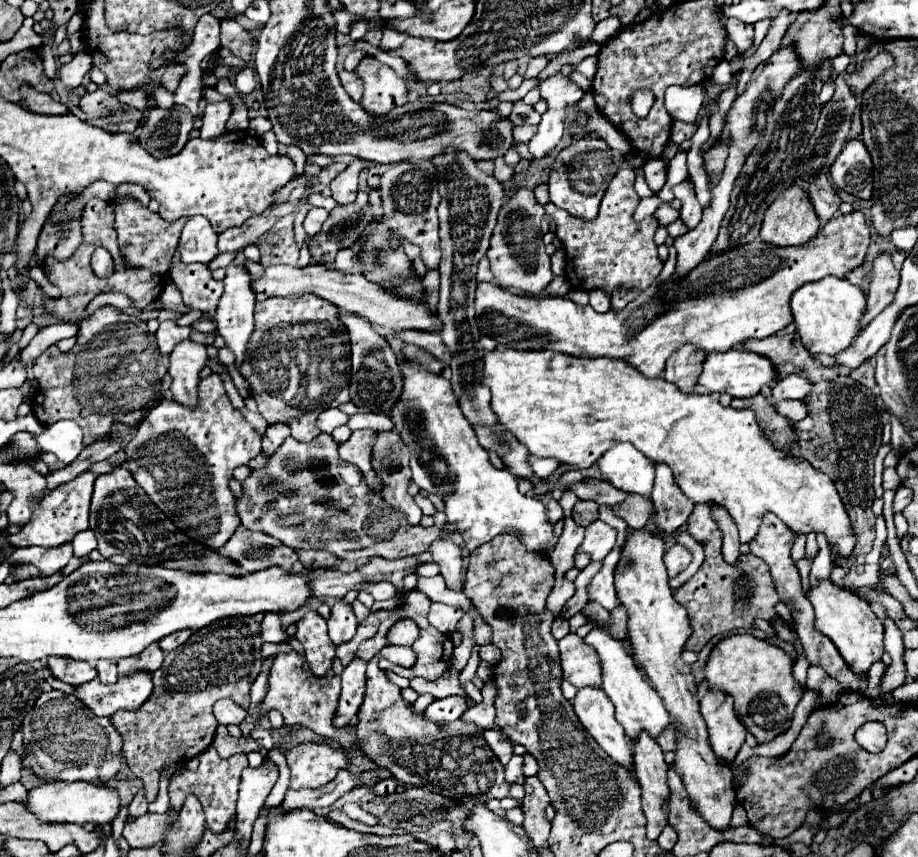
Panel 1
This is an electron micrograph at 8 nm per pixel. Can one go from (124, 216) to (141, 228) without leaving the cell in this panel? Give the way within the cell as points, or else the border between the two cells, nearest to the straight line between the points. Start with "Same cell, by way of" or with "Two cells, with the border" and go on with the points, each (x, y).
Same cell, by way of (137, 215)

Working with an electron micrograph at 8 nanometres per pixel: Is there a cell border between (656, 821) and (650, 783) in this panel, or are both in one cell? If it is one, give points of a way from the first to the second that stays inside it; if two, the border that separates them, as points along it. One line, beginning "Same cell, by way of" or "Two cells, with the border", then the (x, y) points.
Same cell, by way of (650, 797)

